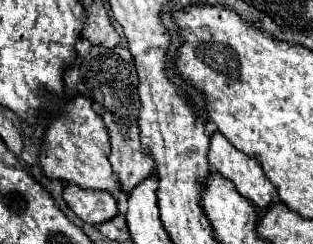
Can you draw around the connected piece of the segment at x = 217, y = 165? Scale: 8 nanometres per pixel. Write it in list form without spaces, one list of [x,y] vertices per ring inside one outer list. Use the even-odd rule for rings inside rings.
[[[218,131],[212,135],[208,161],[214,171],[230,179],[236,185],[238,193],[248,197],[260,211],[266,211],[272,205],[276,187],[266,179],[262,167],[254,163],[254,159],[232,147]]]

